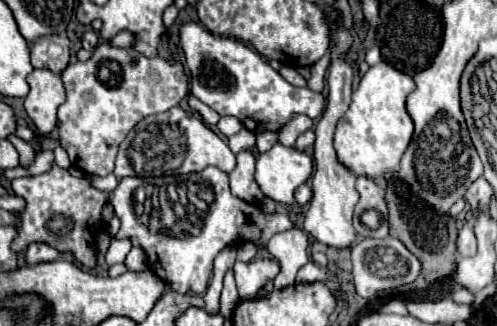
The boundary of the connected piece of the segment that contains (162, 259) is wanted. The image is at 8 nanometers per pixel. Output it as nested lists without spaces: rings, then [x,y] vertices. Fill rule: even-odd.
[[[206,167],[200,173],[172,177],[178,197],[186,197],[186,215],[176,217],[166,213],[164,205],[158,201],[158,187],[152,179],[142,177],[124,177],[118,187],[112,191],[110,203],[114,215],[120,219],[120,231],[116,237],[130,237],[132,245],[140,245],[146,251],[150,269],[162,279],[168,281],[176,293],[196,293],[202,295],[212,277],[214,257],[230,243],[252,241],[258,247],[266,247],[266,241],[276,231],[292,229],[288,215],[272,213],[266,215],[258,205],[240,201],[230,195],[228,175],[218,167]]]

